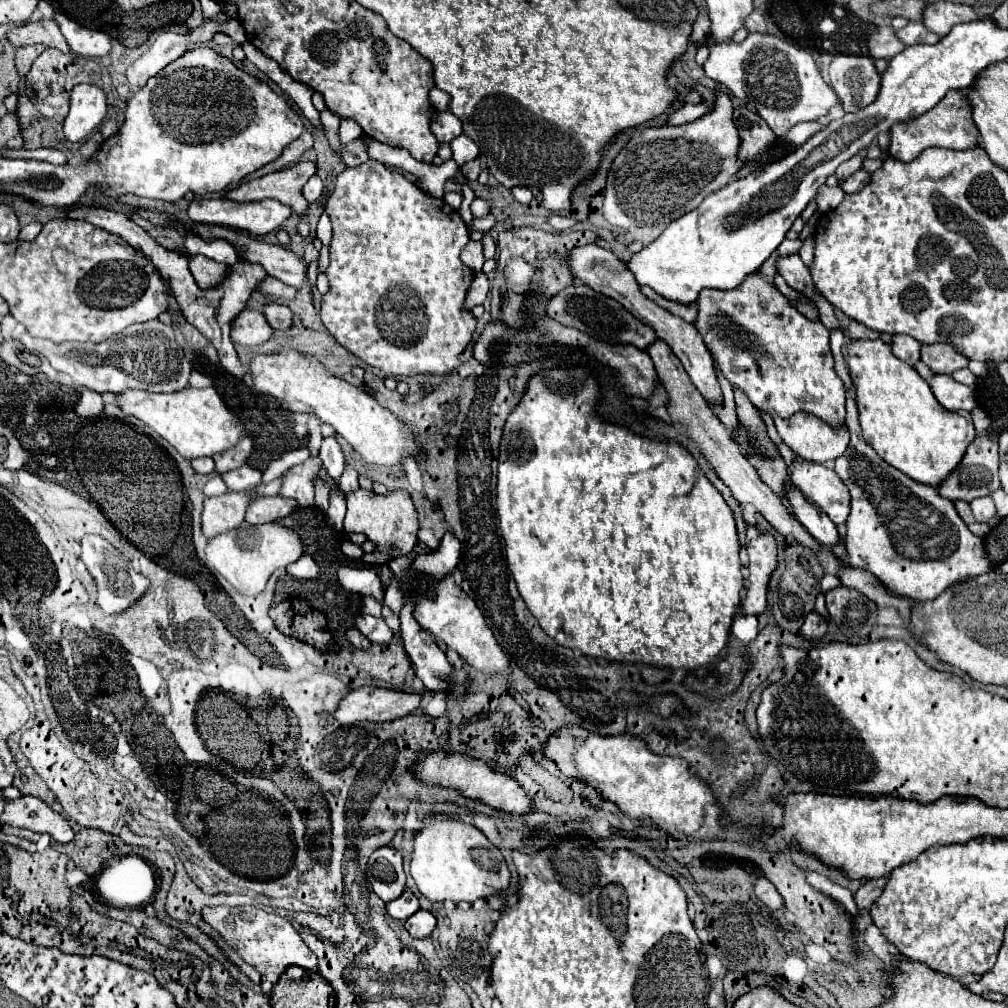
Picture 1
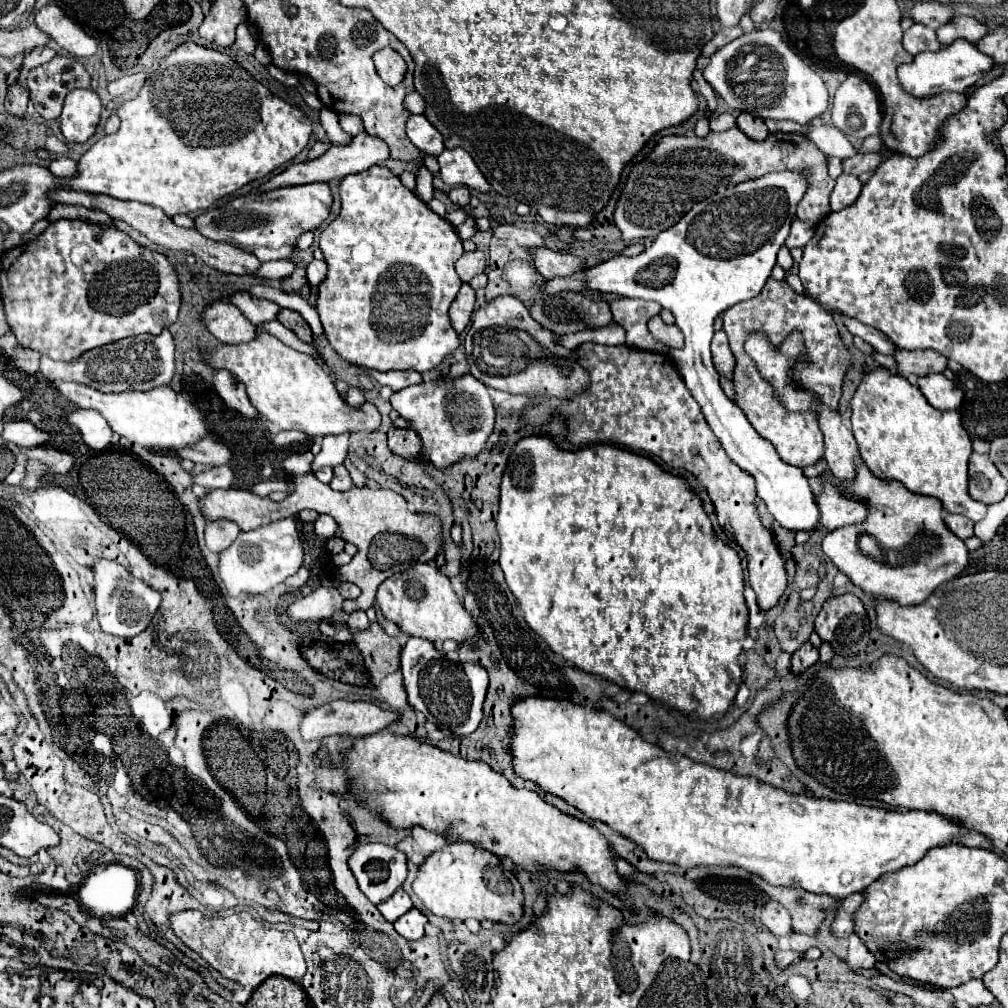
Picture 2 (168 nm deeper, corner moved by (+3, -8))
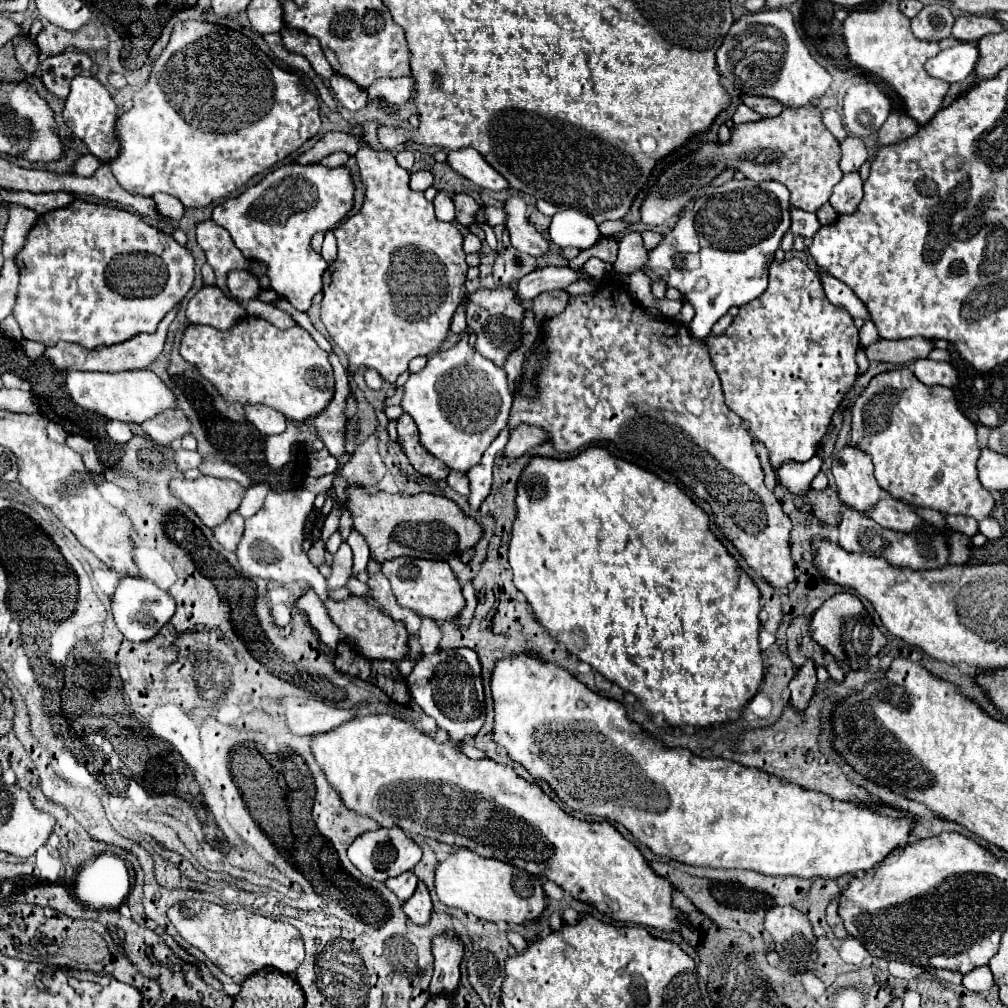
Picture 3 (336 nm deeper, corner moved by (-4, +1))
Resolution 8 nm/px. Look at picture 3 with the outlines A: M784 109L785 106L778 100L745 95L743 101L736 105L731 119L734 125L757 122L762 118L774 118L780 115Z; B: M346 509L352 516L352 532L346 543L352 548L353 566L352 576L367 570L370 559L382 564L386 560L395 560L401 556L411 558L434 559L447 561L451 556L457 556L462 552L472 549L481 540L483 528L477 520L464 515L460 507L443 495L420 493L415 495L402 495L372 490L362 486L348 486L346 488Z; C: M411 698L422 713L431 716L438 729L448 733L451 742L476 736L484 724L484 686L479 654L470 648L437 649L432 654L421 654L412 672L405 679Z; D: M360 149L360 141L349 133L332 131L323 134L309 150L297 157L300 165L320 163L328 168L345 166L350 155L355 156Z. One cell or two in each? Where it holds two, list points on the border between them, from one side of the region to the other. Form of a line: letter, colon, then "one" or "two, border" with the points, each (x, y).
A: two, border (741, 102), (754, 109), (763, 117)
B: two, border (352, 529), (355, 529), (365, 540), (371, 558)
C: one
D: two, border (349, 155), (342, 150), (333, 151), (324, 156), (319, 162)

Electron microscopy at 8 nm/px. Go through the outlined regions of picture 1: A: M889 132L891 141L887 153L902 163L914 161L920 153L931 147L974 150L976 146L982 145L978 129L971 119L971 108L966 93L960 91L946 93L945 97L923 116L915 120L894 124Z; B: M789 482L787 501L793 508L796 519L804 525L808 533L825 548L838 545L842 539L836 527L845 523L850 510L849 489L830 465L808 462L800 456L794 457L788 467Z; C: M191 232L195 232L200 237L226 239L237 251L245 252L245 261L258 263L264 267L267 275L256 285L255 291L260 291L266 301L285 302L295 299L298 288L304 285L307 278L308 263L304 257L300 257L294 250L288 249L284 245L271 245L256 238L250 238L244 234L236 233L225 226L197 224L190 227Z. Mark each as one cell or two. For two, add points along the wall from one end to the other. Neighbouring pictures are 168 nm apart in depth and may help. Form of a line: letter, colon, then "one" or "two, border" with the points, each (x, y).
A: one
B: two, border (788, 485), (794, 487), (810, 503), (819, 508), (836, 526)
C: two, border (267, 275), (271, 275), (297, 288)

